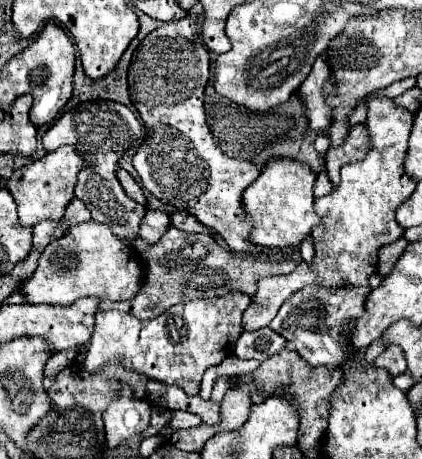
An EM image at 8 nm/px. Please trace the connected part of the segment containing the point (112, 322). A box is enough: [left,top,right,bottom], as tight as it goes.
[80,293,250,395]

